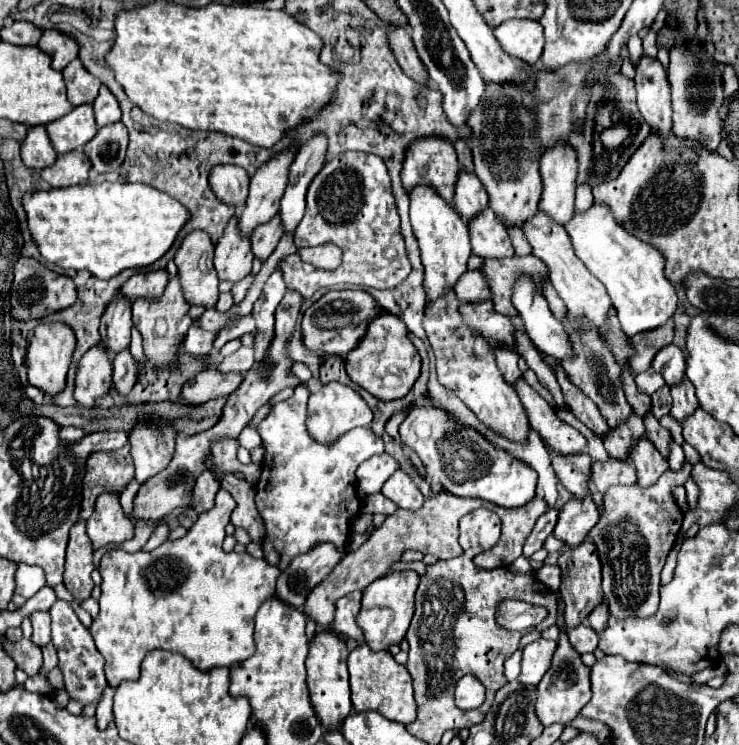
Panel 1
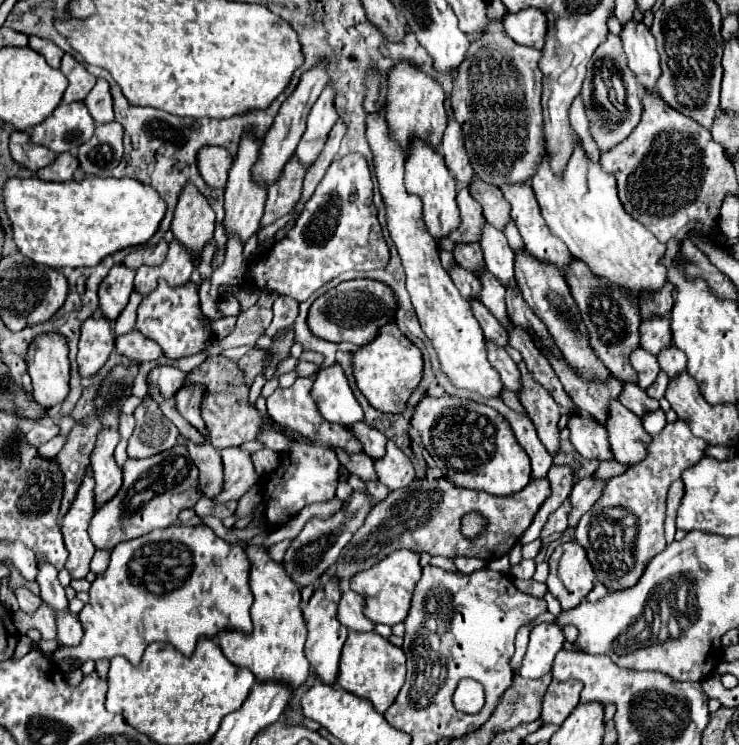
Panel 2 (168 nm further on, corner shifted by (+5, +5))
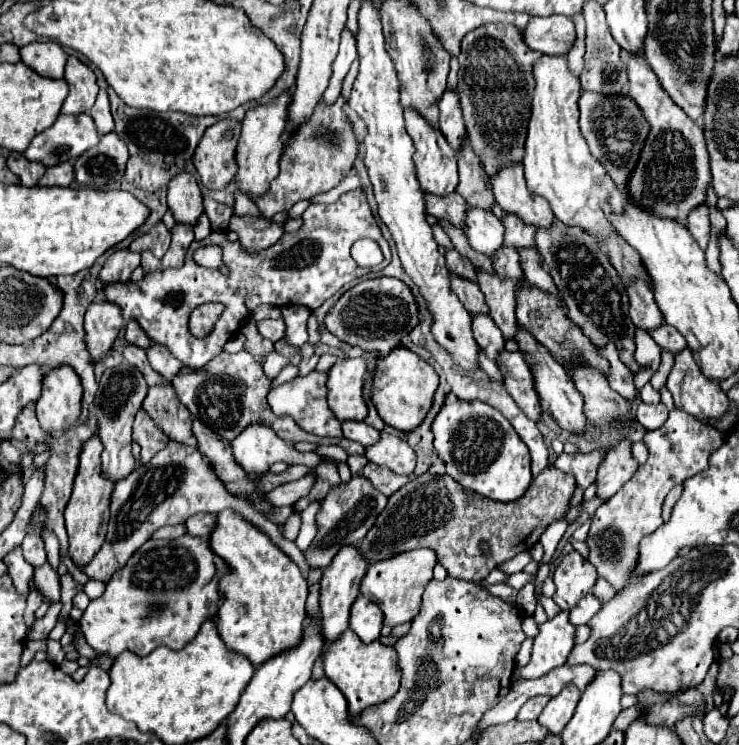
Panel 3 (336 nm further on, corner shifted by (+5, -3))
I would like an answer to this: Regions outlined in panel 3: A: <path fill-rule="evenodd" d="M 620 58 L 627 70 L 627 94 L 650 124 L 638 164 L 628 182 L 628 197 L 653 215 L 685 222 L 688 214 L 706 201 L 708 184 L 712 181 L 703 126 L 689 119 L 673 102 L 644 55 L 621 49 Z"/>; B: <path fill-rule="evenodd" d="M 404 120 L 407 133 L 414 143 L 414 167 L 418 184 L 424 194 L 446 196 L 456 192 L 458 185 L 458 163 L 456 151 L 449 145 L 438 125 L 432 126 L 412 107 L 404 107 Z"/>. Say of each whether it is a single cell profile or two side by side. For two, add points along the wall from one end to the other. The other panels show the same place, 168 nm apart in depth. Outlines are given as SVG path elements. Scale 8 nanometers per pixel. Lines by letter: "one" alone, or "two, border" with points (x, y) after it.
A: one
B: one

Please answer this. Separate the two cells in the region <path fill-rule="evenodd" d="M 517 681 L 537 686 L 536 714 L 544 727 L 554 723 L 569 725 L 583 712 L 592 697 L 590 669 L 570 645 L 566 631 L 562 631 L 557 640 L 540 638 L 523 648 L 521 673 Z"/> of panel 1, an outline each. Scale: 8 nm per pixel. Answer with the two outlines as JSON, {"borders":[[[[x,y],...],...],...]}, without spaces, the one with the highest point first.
{"borders":[[[[562,631],[557,640],[558,647],[551,667],[537,685],[536,714],[544,727],[554,723],[569,725],[583,712],[584,706],[592,697],[589,667],[582,662],[580,654],[570,645],[566,631]]],[[[540,638],[523,648],[521,673],[517,681],[523,685],[540,684],[540,680],[550,669],[558,640]]]]}

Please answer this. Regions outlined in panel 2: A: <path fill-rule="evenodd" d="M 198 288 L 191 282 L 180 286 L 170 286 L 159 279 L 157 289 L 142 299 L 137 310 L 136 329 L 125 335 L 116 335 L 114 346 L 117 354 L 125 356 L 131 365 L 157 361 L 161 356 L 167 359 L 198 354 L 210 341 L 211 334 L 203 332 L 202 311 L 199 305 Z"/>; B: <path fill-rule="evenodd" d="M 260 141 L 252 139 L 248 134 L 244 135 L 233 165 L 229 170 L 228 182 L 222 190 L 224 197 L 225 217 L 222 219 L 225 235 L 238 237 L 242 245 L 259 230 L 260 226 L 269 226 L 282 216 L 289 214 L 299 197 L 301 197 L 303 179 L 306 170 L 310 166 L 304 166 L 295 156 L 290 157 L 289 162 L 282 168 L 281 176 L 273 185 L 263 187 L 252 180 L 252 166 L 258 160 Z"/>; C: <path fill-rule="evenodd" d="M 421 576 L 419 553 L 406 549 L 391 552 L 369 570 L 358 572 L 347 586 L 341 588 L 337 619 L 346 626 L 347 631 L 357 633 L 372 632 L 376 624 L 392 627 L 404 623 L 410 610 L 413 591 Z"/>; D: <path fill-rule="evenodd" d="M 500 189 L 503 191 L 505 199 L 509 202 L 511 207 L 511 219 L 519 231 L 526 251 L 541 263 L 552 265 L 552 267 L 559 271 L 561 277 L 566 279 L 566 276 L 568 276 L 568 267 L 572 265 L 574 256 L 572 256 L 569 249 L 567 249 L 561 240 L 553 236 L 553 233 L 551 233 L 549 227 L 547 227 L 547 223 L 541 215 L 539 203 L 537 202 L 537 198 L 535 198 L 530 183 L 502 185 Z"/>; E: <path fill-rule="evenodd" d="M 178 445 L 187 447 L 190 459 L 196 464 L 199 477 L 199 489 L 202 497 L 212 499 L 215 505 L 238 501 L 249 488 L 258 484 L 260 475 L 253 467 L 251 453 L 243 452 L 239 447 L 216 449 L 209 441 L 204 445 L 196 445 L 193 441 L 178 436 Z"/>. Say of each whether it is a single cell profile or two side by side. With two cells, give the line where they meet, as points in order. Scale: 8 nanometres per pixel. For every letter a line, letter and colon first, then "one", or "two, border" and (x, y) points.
A: two, border (136, 329), (145, 337), (151, 339), (164, 354)
B: two, border (266, 187), (263, 213), (259, 220), (260, 225)
C: two, border (348, 584), (351, 589), (355, 590), (362, 597), (364, 600), (363, 612), (375, 624)
D: one
E: two, border (219, 450), (223, 466), (222, 483), (212, 499)

